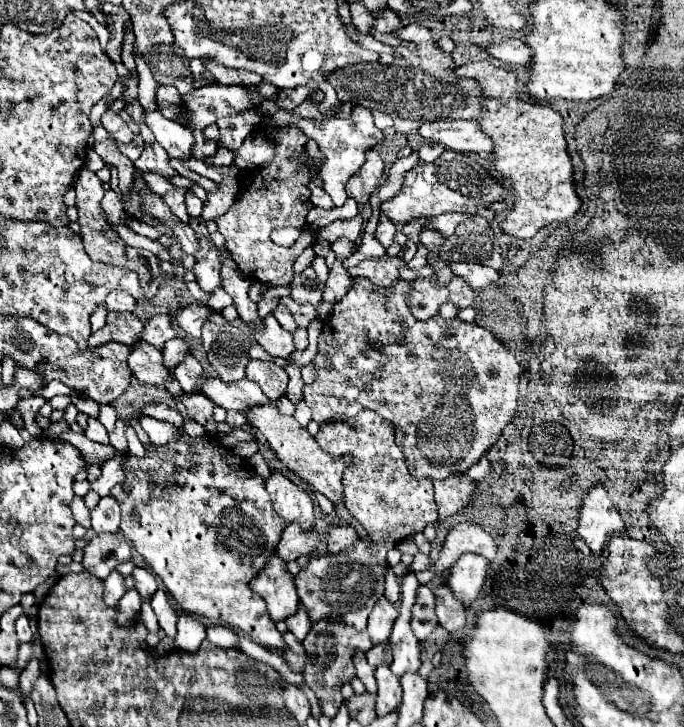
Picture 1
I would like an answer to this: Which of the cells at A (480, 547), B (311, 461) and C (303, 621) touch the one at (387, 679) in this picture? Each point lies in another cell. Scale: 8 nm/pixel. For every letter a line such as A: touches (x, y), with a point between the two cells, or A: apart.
A: apart
B: apart
C: apart

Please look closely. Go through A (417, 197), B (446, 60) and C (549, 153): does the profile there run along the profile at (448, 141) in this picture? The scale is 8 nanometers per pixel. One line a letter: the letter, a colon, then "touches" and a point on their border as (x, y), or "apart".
A: touches (459, 150)
B: touches (446, 119)
C: touches (487, 134)

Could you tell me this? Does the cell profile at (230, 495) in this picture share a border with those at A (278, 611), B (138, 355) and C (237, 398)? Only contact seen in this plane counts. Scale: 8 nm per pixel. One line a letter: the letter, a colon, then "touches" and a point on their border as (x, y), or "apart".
A: touches (259, 594)
B: apart
C: apart

